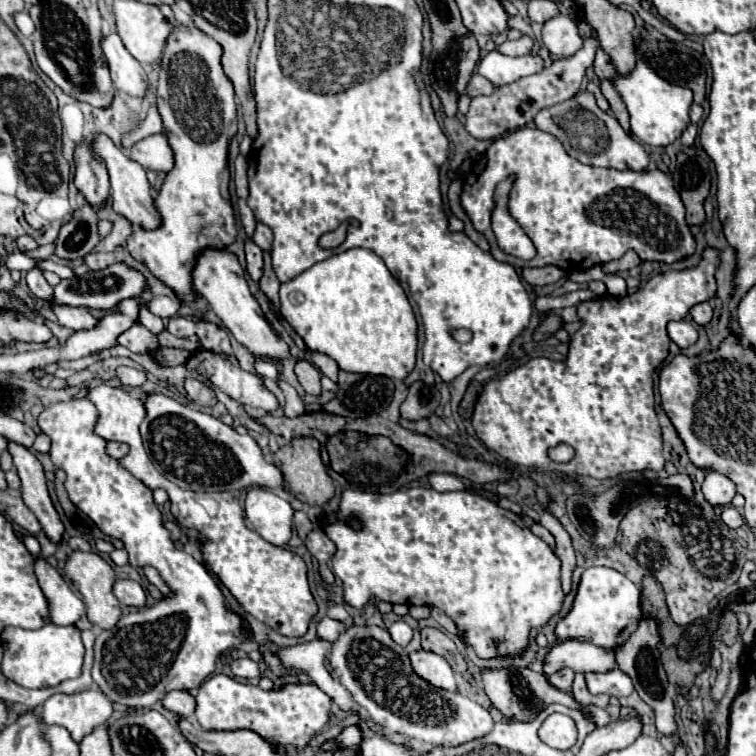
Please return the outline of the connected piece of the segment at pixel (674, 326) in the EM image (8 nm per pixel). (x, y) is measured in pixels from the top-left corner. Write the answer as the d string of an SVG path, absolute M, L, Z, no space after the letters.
M671 321L667 325L667 333L669 333L671 341L675 341L681 349L693 345L697 341L697 337L699 337L697 329L687 321Z

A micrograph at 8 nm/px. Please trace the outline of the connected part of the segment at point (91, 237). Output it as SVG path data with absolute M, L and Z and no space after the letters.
M85 203L75 209L71 221L67 221L55 241L55 253L63 259L83 259L99 243L99 213L97 207Z

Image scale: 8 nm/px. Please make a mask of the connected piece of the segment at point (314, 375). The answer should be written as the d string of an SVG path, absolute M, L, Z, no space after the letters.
M299 359L295 365L295 375L299 379L299 383L303 385L303 389L311 395L319 395L321 393L321 383L319 383L319 371L313 363L309 363L307 359Z

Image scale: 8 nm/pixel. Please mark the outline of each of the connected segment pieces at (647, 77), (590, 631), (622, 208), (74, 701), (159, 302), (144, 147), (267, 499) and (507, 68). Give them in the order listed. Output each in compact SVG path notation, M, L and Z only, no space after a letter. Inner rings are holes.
M601 45L597 47L595 53L595 61L593 61L593 71L599 77L599 81L611 81L615 85L615 89L619 91L621 99L627 105L629 117L631 117L631 133L641 139L643 143L649 143L653 147L665 147L669 143L673 143L677 137L681 137L681 133L685 131L685 127L691 123L689 121L689 107L693 103L693 93L687 87L677 87L669 81L665 81L661 75L657 75L647 57L639 55L635 69L627 75L619 75L611 57L601 49Z
M589 567L583 571L569 613L555 625L557 639L587 641L607 651L625 645L641 619L641 591L619 571Z
M523 127L495 139L469 169L461 203L475 229L487 237L491 255L497 261L517 267L559 265L571 273L621 259L629 249L633 249L641 261L667 265L695 253L695 237L685 221L685 205L671 181L671 173L659 169L617 171L583 165L565 151L555 135L537 127ZM511 175L515 181L509 193L509 213L537 249L531 261L503 253L491 229L491 195L495 185Z
M91 687L73 695L55 693L45 701L41 719L45 725L63 725L79 743L95 725L105 723L111 713L111 699L99 687Z
M153 297L149 301L149 309L159 317L173 317L179 311L179 299L177 297Z
M149 135L129 149L129 159L143 165L147 171L169 173L173 169L173 153L165 135Z
M251 489L245 501L245 515L265 541L273 545L285 545L291 537L293 507L265 489Z
M493 49L483 57L483 61L477 67L477 73L487 77L495 85L505 85L507 77L515 77L525 71L541 71L541 67L543 67L541 57L533 57L533 55L507 57L497 49Z

